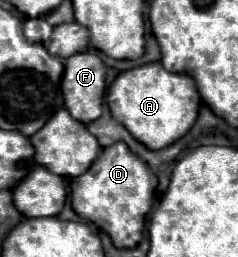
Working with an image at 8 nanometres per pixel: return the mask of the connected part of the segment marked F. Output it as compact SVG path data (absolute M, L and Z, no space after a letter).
M76 53L62 63L62 93L66 109L80 123L98 119L102 115L106 91L106 65L94 53Z

